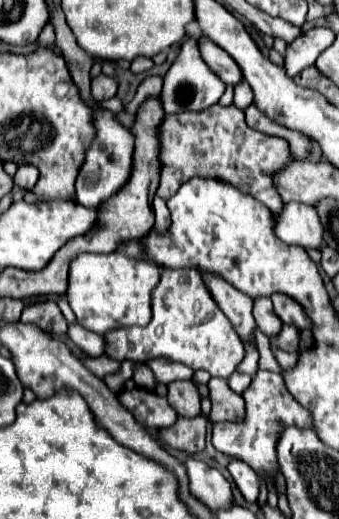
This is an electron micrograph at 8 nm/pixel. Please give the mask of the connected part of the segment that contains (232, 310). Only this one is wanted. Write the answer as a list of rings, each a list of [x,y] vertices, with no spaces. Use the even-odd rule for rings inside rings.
[[[200,271],[200,273],[204,277],[204,283],[206,283],[210,295],[218,303],[218,307],[228,315],[228,319],[234,325],[240,339],[252,341],[254,329],[256,329],[256,321],[252,317],[252,299],[248,295],[244,295],[242,291],[230,287],[230,283],[226,283],[220,275],[206,273],[206,271]]]

